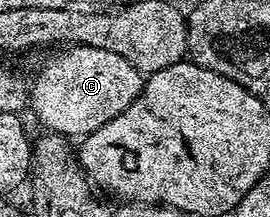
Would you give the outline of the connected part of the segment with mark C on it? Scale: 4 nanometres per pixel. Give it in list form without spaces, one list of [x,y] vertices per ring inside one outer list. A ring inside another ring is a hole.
[[[69,46],[65,55],[60,55],[56,63],[48,63],[30,83],[30,111],[36,114],[38,122],[49,132],[65,137],[83,137],[91,131],[98,130],[106,121],[110,121],[125,111],[140,96],[145,76],[140,74],[126,57],[118,57],[118,53],[110,53],[110,49],[94,49],[93,47]]]

